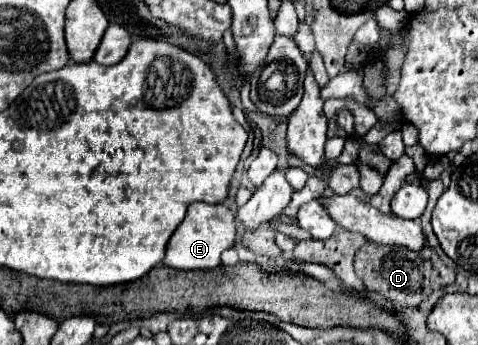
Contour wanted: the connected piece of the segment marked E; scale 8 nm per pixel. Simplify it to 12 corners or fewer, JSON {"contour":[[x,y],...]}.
{"contour":[[190,204],[164,264],[212,270],[236,244],[224,204]]}

